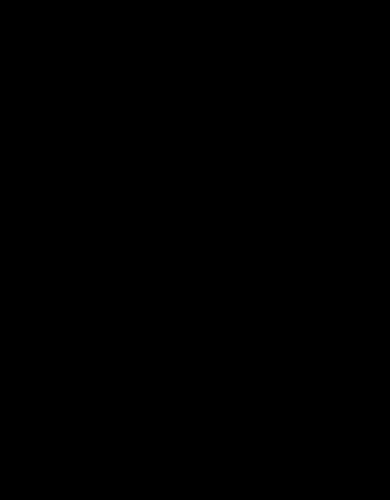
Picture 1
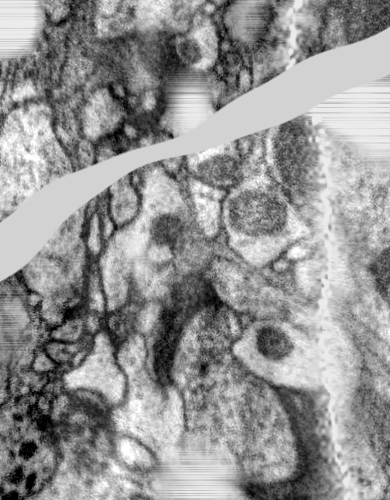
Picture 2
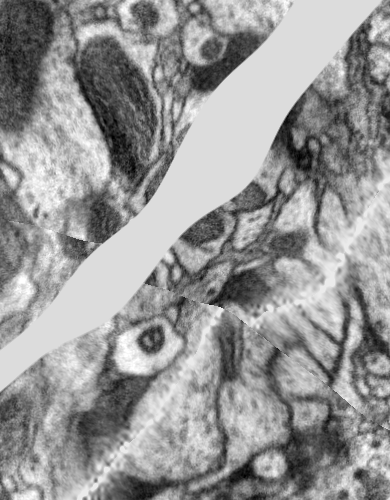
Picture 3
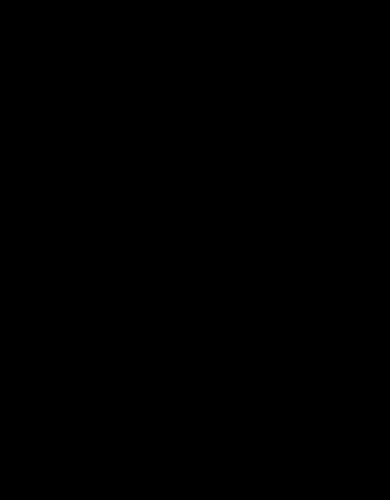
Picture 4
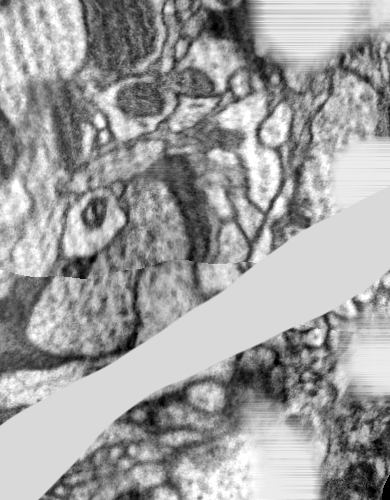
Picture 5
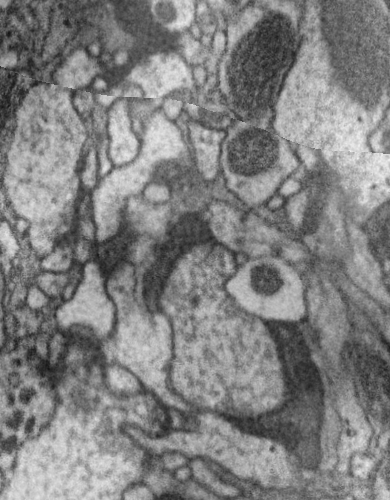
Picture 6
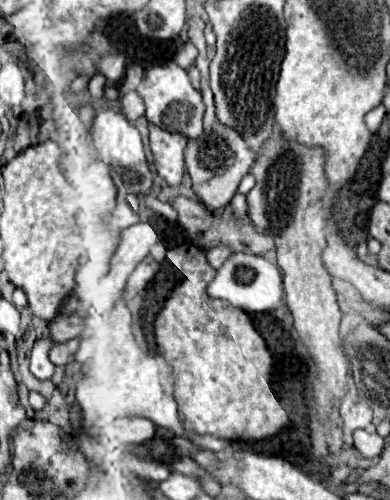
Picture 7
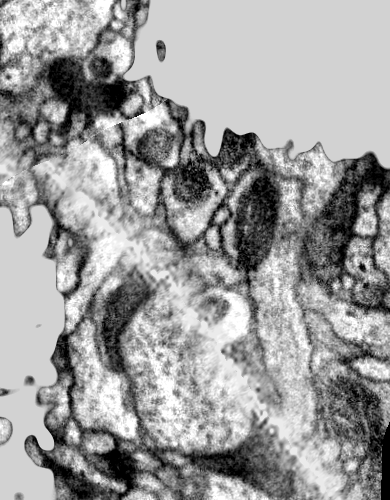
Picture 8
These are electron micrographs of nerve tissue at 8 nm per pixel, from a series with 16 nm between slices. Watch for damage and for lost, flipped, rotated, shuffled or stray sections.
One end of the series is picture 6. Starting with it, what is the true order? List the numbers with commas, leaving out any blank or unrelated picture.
6, 2, 5, 3, 7, 8

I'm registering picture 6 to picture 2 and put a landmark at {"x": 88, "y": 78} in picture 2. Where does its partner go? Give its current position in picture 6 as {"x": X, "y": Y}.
{"x": 68, "y": 44}

